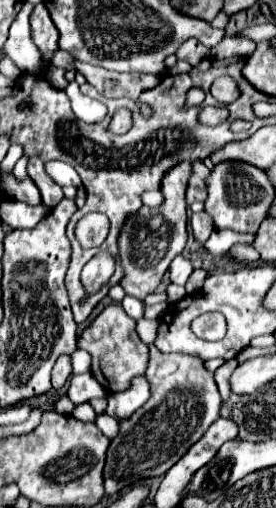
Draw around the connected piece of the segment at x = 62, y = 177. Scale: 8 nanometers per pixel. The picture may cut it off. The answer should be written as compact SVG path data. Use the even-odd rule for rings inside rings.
M49 161L45 165L45 171L47 175L59 185L59 187L67 187L67 185L73 185L73 187L79 187L82 184L81 177L77 175L77 171L65 163L65 161Z

